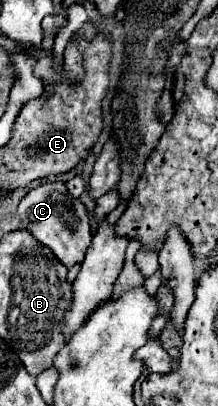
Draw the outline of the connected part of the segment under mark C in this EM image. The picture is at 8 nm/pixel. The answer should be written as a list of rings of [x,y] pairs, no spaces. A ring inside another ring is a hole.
[[[46,181],[32,189],[18,205],[18,217],[22,229],[26,229],[34,239],[52,249],[52,253],[66,265],[72,267],[84,259],[84,253],[92,241],[92,229],[88,221],[88,209],[78,199],[72,197],[64,181]]]

